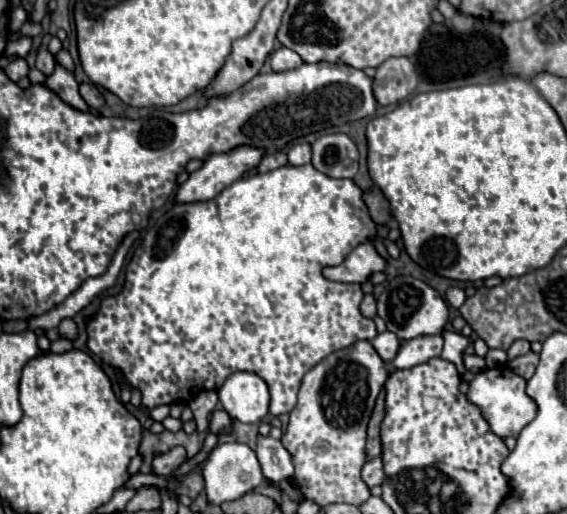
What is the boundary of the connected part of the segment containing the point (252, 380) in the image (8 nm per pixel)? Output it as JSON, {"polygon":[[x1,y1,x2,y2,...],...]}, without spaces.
{"polygon":[[235,373,219,389,223,409,241,423,259,423,269,413,267,383,255,373]]}

